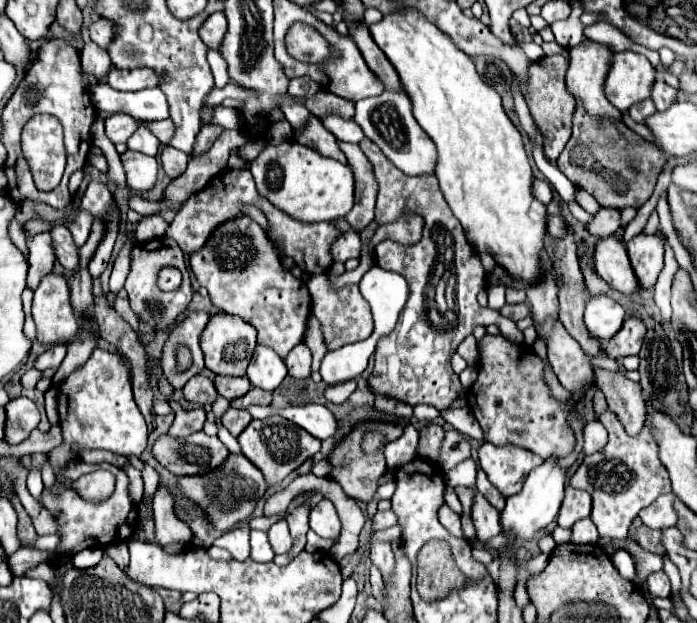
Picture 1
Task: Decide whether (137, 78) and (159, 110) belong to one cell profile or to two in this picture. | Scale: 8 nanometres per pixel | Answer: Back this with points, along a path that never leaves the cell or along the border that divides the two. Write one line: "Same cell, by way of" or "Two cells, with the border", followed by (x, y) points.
Two cells, with the border (108, 84), (111, 87), (113, 87), (113, 89), (122, 92), (142, 91), (143, 89), (158, 86)

